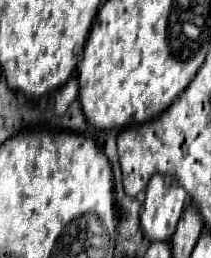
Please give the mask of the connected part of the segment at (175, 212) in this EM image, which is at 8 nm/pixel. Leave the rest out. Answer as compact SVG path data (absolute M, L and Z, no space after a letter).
M153 176L141 210L141 228L151 242L169 242L183 214L187 192L179 184L165 184L165 176Z

